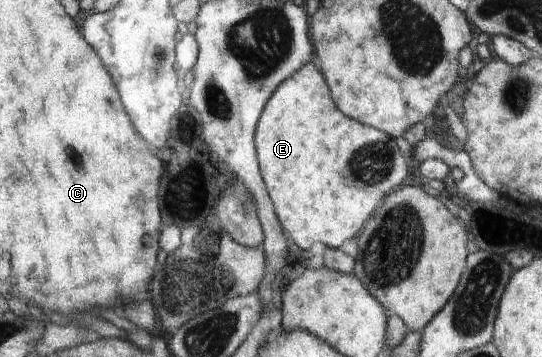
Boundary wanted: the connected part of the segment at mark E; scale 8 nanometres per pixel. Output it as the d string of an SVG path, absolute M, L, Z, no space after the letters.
M312 62L305 64L298 70L298 74L294 74L294 78L282 82L282 90L278 90L278 94L274 94L274 98L270 98L270 106L266 106L266 114L262 114L262 122L258 122L258 158L262 158L261 174L262 178L266 174L265 187L269 191L269 197L273 202L273 209L278 217L278 222L280 222L290 242L296 244L303 251L309 250L311 246L316 244L326 245L331 249L338 249L340 244L344 244L346 240L354 238L362 230L364 220L378 208L378 204L382 202L382 198L386 194L390 194L394 188L398 188L398 184L404 184L404 180L408 176L406 160L404 160L402 151L396 146L396 142L392 140L392 137L387 135L385 131L378 130L373 126L346 118L336 108L324 76L320 74L320 70Z

